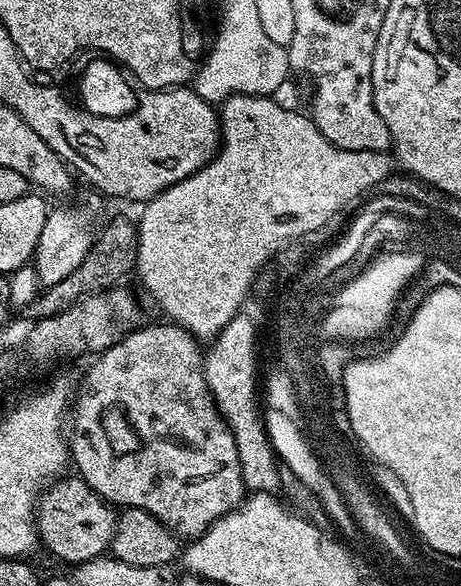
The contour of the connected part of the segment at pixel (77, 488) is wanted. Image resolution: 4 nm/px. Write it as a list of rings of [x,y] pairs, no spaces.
[[[81,477],[59,478],[41,492],[36,508],[36,530],[41,546],[69,565],[105,556],[118,524],[118,515]]]

